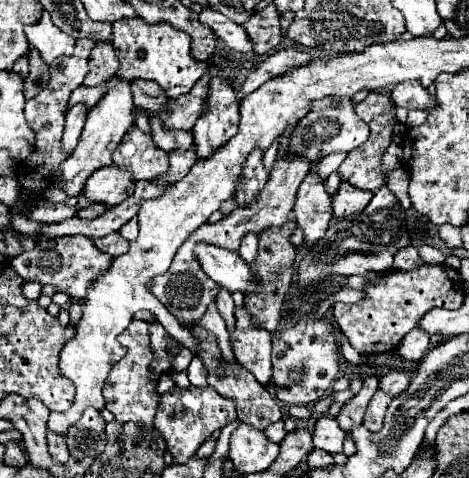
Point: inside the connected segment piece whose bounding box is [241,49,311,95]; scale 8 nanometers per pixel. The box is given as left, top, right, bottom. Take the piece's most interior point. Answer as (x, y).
(280, 62)

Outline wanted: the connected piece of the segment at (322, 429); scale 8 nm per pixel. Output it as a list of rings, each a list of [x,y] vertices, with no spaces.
[[[321,417],[315,423],[313,441],[317,449],[323,449],[327,453],[341,453],[343,451],[343,439],[345,433],[339,429],[339,423],[331,417]]]

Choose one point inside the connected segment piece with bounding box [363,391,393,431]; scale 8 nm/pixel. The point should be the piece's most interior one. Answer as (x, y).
(375, 414)

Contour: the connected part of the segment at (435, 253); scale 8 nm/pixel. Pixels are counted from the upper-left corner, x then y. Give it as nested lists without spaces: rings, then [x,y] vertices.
[[[429,245],[419,247],[419,255],[421,255],[423,263],[445,263],[445,255],[439,249],[429,247]]]

